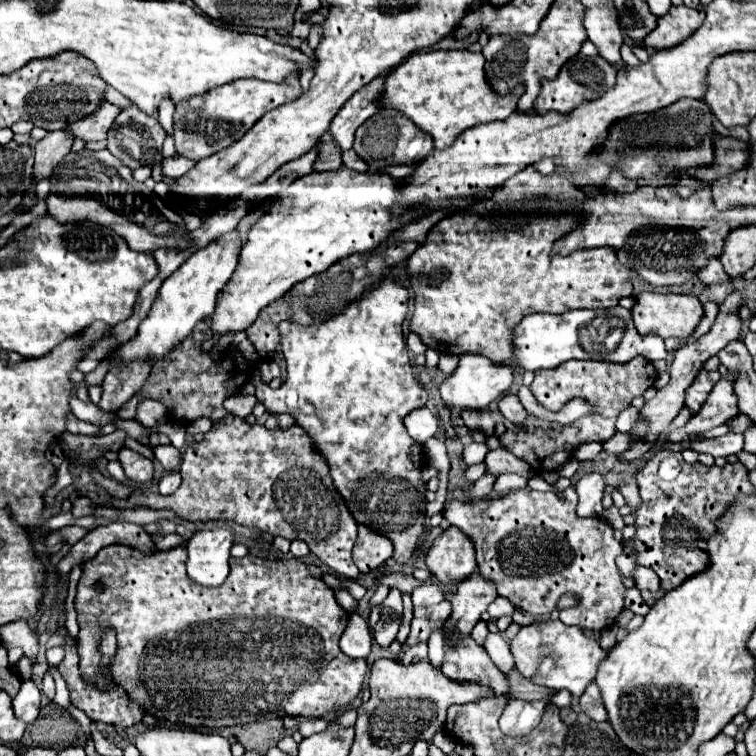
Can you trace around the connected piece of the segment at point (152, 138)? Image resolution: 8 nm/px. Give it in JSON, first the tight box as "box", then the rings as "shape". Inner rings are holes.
{"box":[107,109,165,167],"shape":[[[139,109],[121,111],[121,117],[137,117],[137,125],[133,123],[113,123],[107,135],[107,149],[119,157],[127,167],[153,167],[155,161],[161,161],[161,145],[165,141],[165,129],[157,121],[157,111],[149,115],[149,125],[141,123]],[[127,149],[127,153],[123,153]]]}

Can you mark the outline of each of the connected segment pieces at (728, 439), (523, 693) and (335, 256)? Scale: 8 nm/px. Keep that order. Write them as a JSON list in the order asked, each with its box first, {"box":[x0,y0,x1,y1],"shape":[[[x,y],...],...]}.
[{"box":[686,433,743,457],"shape":[[[727,433],[715,439],[691,438],[687,440],[686,448],[697,453],[709,453],[713,457],[729,457],[729,455],[737,455],[743,449],[743,435]]]},{"box":[505,669,555,701],"shape":[[[511,669],[505,675],[507,675],[507,681],[509,681],[509,697],[511,699],[535,701],[535,699],[547,699],[555,693],[555,691],[547,691],[545,687],[533,685],[529,679],[523,679],[523,675],[519,675],[517,669]]]},{"box":[211,167,423,337],"shape":[[[339,167],[337,171],[323,171],[323,173],[309,173],[291,185],[287,185],[279,195],[271,195],[267,211],[259,217],[259,221],[249,229],[249,235],[243,243],[243,249],[239,253],[239,265],[223,291],[217,297],[215,313],[211,315],[211,331],[219,337],[227,333],[239,333],[245,331],[249,325],[255,323],[259,311],[263,311],[269,303],[283,297],[295,283],[323,273],[327,267],[331,267],[335,261],[345,259],[353,253],[369,253],[377,249],[381,243],[389,239],[389,235],[403,227],[405,223],[417,219],[423,215],[421,209],[409,211],[405,215],[391,215],[391,211],[383,205],[383,195],[377,191],[377,177],[387,175],[375,175],[375,173],[357,173],[347,167]]]}]

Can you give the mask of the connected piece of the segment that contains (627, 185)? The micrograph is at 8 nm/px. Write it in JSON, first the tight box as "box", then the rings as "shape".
{"box":[605,169,639,193],"shape":[[[613,169],[605,187],[612,188],[620,193],[632,193],[639,189],[639,184],[637,181],[631,181],[623,177],[620,171]]]}

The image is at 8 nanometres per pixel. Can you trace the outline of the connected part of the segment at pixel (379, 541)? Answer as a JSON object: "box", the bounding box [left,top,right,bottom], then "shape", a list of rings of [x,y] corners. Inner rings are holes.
{"box":[353,525,393,573],"shape":[[[359,525],[359,535],[353,547],[353,561],[361,573],[369,573],[371,569],[379,567],[393,555],[393,543],[377,535],[377,531]]]}

